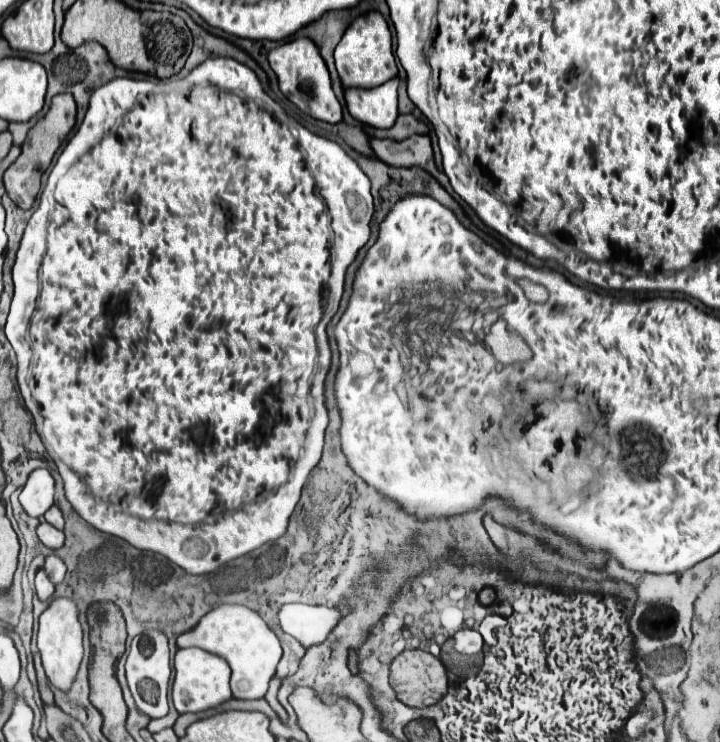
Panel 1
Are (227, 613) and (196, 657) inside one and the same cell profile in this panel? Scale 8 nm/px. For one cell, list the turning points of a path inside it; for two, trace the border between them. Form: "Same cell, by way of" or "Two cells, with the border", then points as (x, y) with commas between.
Two cells, with the border (179, 649), (197, 646), (202, 648), (202, 650), (213, 652), (224, 658), (231, 668), (230, 684), (233, 697)

